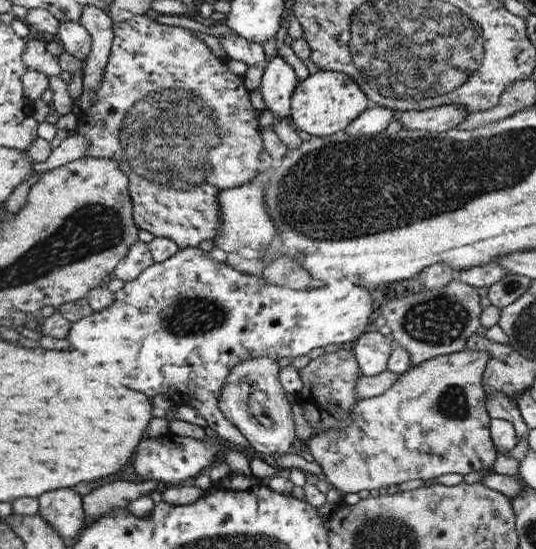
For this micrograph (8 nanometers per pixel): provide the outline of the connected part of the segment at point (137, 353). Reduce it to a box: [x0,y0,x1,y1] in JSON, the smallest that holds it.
[66,247,373,449]

